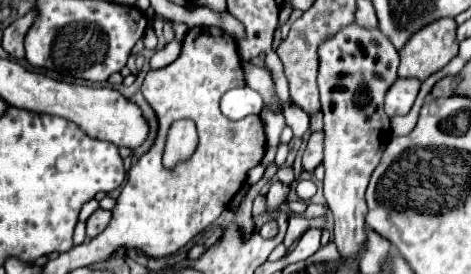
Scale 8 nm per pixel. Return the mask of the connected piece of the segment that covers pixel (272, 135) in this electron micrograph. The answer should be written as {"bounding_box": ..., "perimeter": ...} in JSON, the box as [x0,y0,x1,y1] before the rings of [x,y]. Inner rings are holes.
{"bounding_box":[261,109,285,167],"perimeter":[[[269,109],[261,111],[261,119],[265,123],[265,133],[267,133],[267,153],[263,157],[263,165],[267,167],[275,161],[277,143],[279,143],[279,135],[285,127],[285,119],[283,119],[283,113],[271,113]]]}

